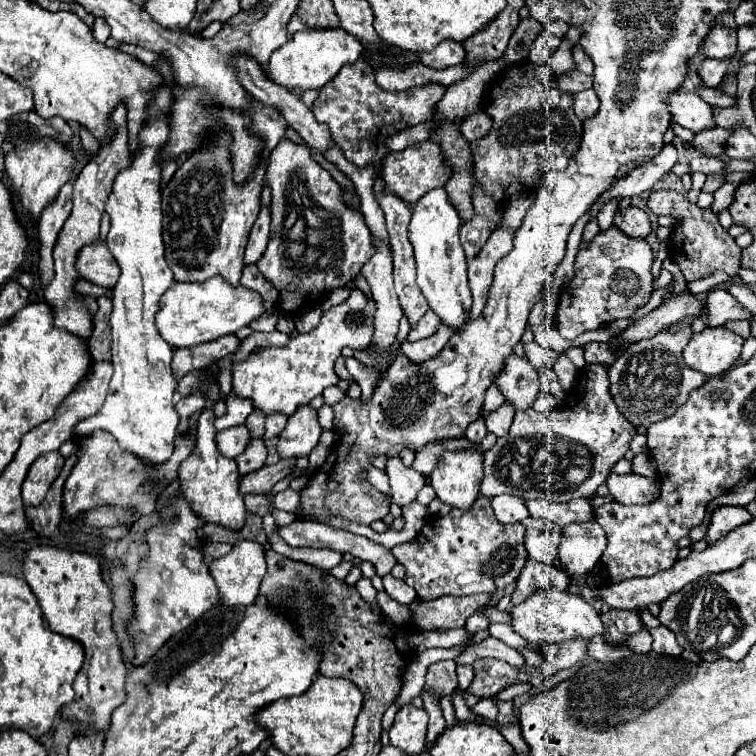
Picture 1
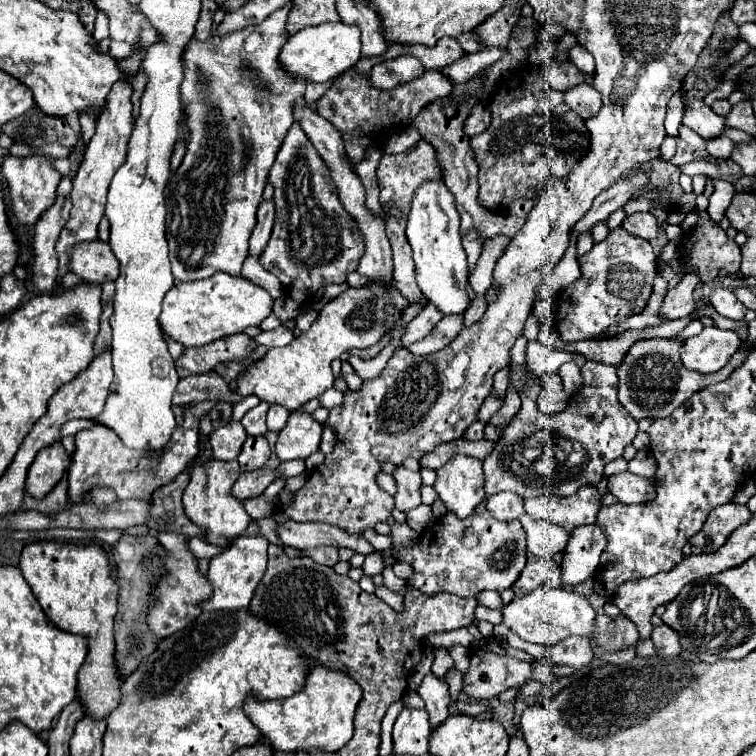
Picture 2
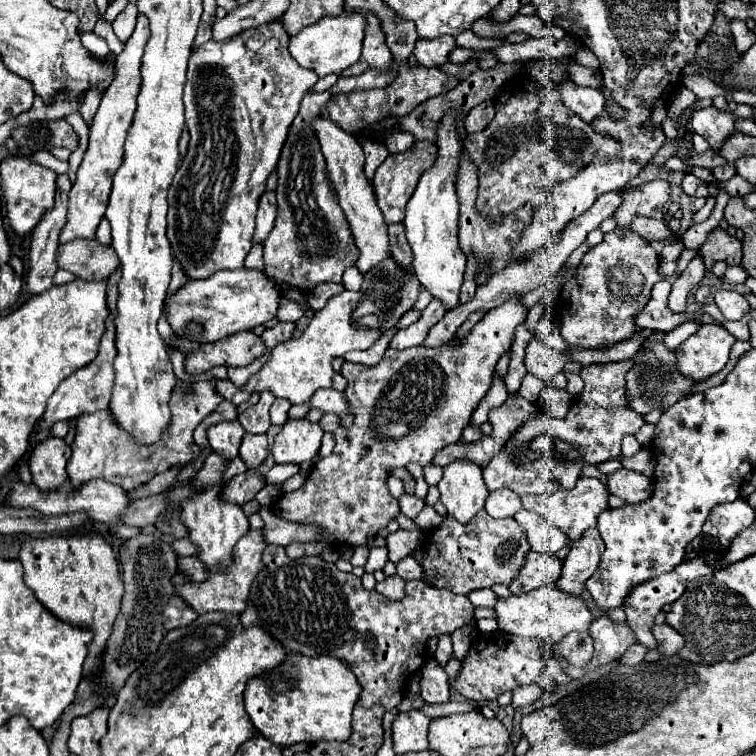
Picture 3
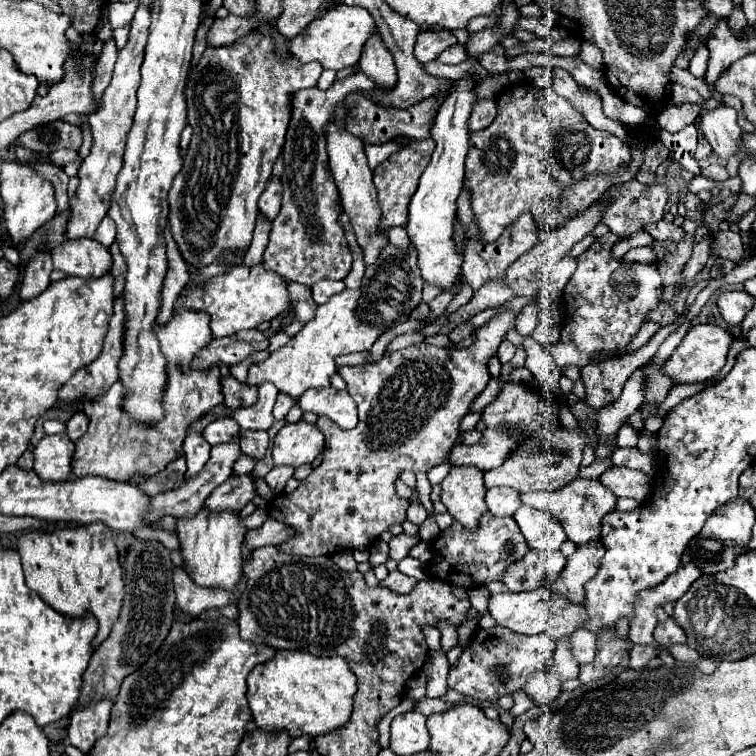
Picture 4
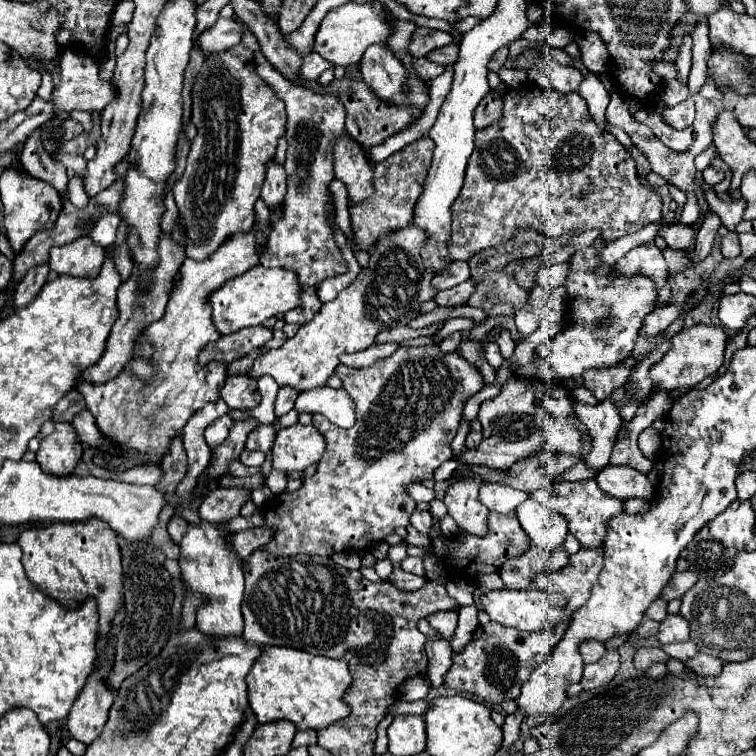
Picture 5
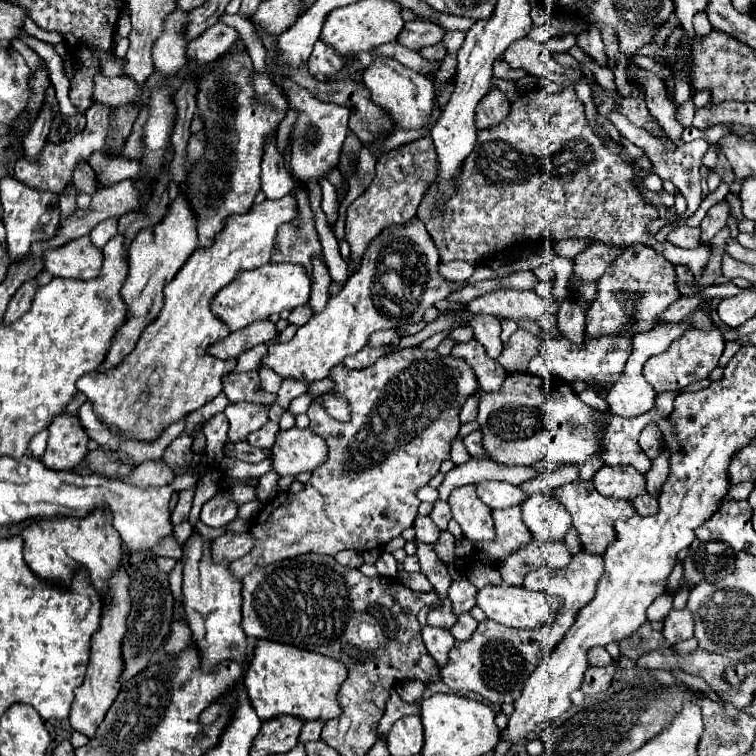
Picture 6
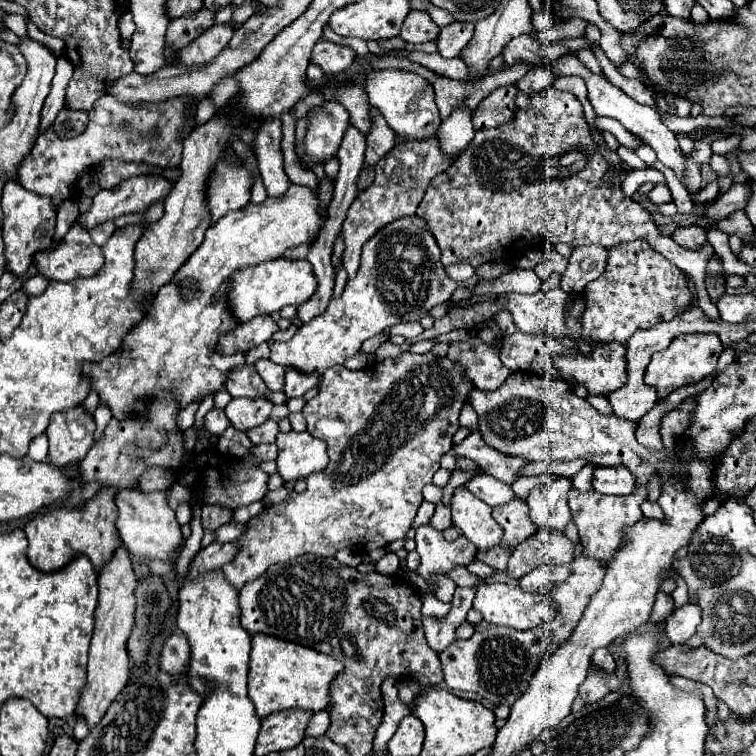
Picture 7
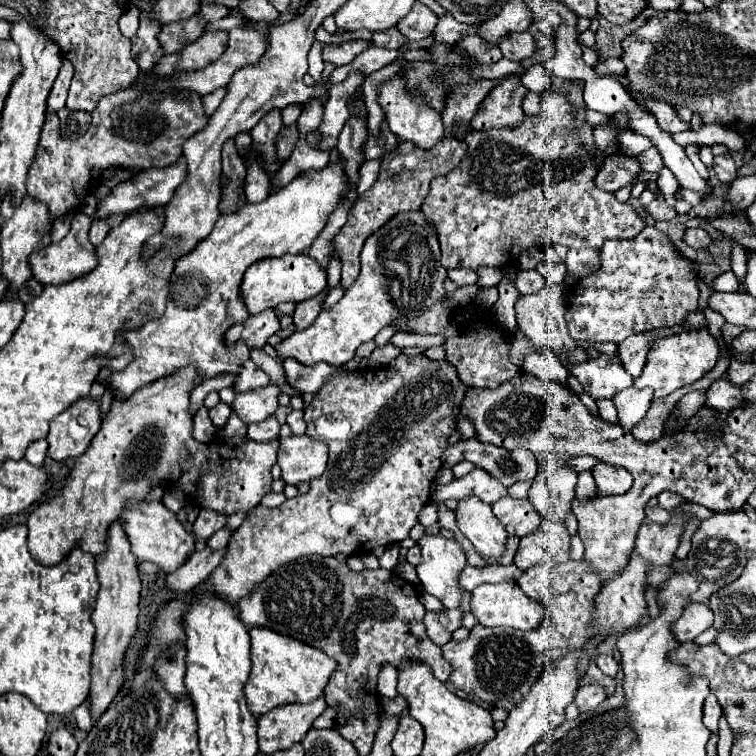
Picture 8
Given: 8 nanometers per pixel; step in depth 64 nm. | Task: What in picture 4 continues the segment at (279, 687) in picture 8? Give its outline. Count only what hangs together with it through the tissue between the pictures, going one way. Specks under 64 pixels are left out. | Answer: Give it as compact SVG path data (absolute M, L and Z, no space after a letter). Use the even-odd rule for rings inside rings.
M276 650L272 660L266 660L258 664L250 674L248 674L248 704L252 710L252 718L258 728L268 730L268 732L278 732L278 730L288 730L292 738L310 734L326 734L332 732L340 726L344 726L352 714L352 696L356 694L356 676L352 674L348 662L340 656L330 656L330 658L320 658L312 656L308 652L300 650Z

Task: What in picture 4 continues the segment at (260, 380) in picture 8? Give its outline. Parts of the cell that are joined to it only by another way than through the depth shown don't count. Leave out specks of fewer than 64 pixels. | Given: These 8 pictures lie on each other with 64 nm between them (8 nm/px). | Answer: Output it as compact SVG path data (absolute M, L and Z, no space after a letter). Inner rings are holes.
M234 376L222 378L222 394L226 396L226 406L230 410L254 406L258 402L258 386L248 386L238 382Z

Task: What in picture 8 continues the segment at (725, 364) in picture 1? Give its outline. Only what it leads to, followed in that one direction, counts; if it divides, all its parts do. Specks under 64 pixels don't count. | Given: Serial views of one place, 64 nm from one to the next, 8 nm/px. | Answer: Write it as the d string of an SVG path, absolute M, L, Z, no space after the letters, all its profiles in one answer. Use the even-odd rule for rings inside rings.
M692 330L692 332L674 334L674 336L664 338L650 346L648 362L646 362L642 374L638 378L634 378L634 388L652 388L654 400L666 398L674 390L694 384L708 370L712 370L718 356L720 356L718 344L716 344L714 336L710 336L708 330Z

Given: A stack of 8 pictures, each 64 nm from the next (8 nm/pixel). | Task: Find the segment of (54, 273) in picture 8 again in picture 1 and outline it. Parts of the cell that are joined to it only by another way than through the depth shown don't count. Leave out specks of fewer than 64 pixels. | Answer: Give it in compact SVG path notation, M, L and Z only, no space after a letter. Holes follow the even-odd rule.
M106 242L84 246L76 256L76 272L102 288L114 288L120 276L118 262L112 258Z

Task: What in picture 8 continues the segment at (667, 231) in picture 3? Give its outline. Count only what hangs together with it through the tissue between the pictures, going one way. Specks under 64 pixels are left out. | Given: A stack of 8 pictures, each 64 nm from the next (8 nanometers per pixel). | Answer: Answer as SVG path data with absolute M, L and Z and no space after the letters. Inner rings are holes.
M692 228L692 230L684 232L684 242L688 246L692 246L694 250L700 250L700 248L708 248L712 244L712 238L710 238L710 234L706 230Z

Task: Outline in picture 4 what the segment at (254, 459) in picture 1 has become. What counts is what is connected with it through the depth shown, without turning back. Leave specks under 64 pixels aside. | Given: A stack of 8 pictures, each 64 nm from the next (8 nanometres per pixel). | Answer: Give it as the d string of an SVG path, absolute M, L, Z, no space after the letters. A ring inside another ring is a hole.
M244 430L244 438L240 440L240 448L244 454L262 460L268 446L270 446L270 436L266 430Z

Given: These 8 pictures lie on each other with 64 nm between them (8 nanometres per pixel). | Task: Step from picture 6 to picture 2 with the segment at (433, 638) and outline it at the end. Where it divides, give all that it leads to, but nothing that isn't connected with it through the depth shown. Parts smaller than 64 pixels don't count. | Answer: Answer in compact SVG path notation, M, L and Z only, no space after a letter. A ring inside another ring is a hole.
M428 672L418 688L418 694L426 702L426 710L430 714L432 728L438 726L438 722L444 722L448 718L448 704L450 704L450 692L446 680L438 678L436 674Z

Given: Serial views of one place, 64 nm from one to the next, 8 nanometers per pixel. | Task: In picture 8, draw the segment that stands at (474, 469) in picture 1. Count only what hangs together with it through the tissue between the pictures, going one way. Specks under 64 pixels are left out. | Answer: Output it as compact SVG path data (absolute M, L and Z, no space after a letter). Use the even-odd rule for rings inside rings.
M478 498L460 500L456 508L456 522L482 558L498 560L504 554L508 532L492 514L488 504Z

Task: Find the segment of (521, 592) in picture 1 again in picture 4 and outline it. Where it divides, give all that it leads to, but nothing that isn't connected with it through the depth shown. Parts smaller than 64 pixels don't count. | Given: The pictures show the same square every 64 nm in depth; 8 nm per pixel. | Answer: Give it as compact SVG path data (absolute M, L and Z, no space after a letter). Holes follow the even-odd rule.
M528 550L528 554L522 560L508 566L508 570L502 576L502 582L512 592L540 588L548 580L556 578L556 574L560 574L564 566L566 566L566 556L562 552Z

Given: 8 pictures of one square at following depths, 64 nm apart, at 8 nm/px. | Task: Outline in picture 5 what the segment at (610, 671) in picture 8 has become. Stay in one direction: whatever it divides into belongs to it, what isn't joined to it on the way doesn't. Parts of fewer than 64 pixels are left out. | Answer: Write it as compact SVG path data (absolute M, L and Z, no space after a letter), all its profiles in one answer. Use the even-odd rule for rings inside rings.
M584 642L584 646L580 646L580 654L582 654L582 658L584 658L586 664L602 660L604 652L606 652L606 648L600 642Z

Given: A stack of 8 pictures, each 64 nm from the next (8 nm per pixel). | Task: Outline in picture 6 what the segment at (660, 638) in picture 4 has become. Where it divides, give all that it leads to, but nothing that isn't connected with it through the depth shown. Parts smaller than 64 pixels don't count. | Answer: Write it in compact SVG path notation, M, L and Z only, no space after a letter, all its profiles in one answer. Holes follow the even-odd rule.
M688 608L672 610L664 620L664 638L674 646L694 636L694 614Z

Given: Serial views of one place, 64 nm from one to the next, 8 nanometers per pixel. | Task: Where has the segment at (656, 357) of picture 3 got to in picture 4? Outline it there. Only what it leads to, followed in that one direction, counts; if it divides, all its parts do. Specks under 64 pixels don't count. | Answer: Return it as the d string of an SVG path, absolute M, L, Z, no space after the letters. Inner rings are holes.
M652 366L646 370L648 374L648 386L646 386L646 404L652 402L664 402L668 390L672 388L672 382L668 382L668 378L664 378L664 374L660 374L660 366Z

